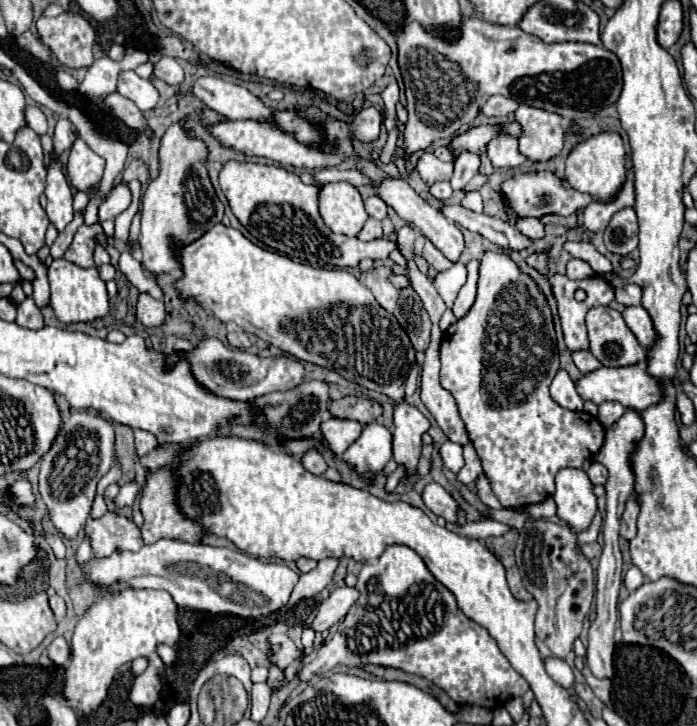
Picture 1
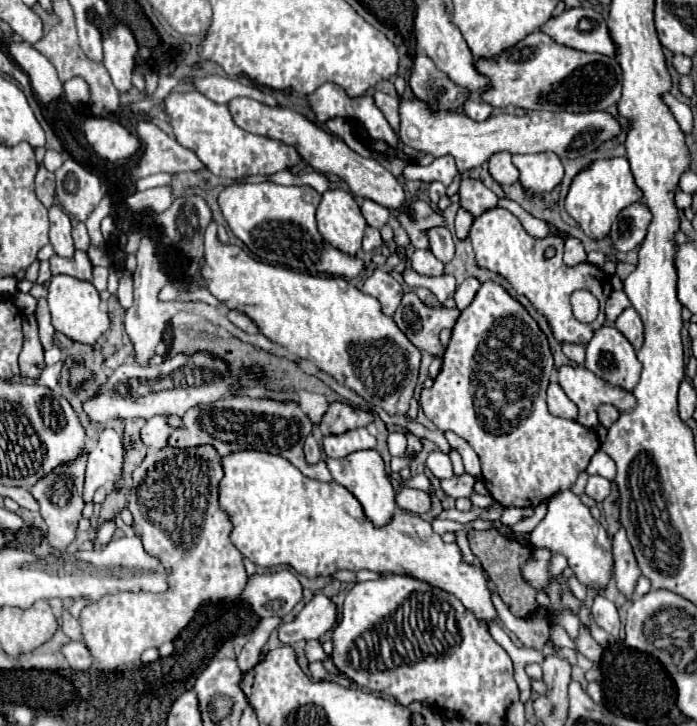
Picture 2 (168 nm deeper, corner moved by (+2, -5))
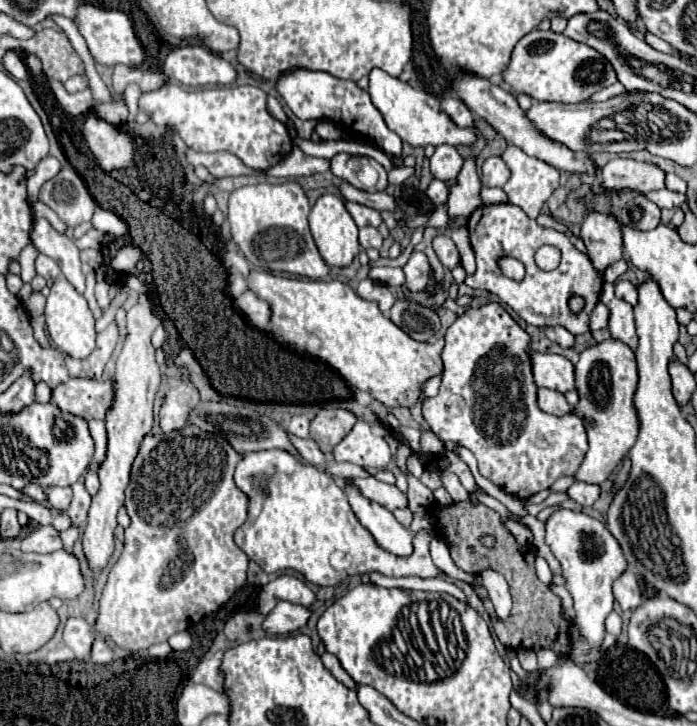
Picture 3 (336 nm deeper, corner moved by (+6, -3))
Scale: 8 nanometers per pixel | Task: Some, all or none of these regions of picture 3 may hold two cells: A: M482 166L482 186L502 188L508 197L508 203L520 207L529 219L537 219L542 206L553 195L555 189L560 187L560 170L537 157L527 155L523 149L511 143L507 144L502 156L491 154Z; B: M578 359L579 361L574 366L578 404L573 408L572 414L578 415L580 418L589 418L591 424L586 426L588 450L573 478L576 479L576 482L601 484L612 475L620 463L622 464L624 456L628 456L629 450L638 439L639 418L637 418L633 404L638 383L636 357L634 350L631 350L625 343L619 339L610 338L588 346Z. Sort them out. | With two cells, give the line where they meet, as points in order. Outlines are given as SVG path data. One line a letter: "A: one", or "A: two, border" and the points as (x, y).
A: two, border (502, 156), (505, 165), (509, 169), (508, 178), (502, 188)
B: one

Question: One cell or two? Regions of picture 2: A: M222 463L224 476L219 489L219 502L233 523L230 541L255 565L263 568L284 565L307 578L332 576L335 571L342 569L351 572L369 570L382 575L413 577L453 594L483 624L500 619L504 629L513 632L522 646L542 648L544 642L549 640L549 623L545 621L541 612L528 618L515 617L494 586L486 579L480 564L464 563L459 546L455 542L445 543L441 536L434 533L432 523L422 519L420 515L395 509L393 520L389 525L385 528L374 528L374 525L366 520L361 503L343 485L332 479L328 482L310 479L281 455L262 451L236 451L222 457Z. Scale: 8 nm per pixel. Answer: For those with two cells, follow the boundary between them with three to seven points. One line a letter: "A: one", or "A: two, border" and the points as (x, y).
A: two, border (489, 583), (490, 601), (498, 618)

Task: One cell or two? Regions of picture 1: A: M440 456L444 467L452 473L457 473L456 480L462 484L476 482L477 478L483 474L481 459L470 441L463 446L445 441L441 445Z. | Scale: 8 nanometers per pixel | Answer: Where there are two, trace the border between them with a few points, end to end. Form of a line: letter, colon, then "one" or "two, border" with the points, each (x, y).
A: two, border (462, 446), (463, 464), (457, 473)

